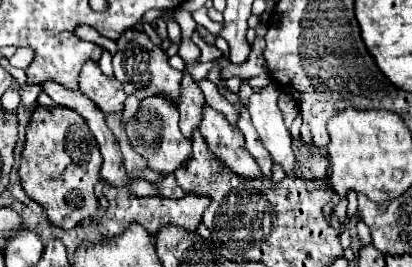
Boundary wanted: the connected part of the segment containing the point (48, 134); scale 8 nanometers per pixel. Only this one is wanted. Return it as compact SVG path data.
M62 106L34 108L26 126L26 144L18 174L24 192L46 210L52 224L68 230L82 220L94 218L98 208L94 184L98 182L100 166L102 154L98 152L98 144L94 144L94 136L78 112Z

